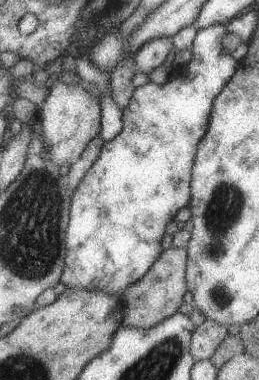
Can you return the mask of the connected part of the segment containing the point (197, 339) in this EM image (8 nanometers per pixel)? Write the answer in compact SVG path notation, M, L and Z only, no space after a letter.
M212 320L204 321L193 332L190 353L196 360L211 360L218 345L228 337L228 329Z

